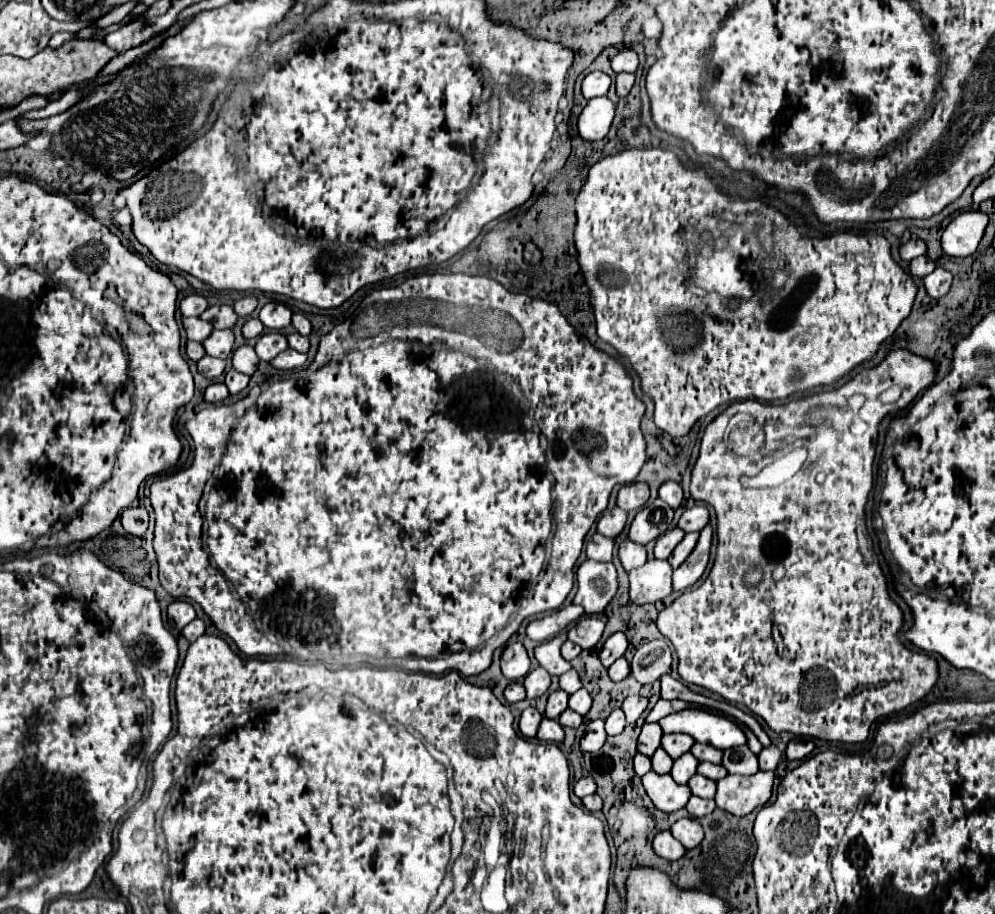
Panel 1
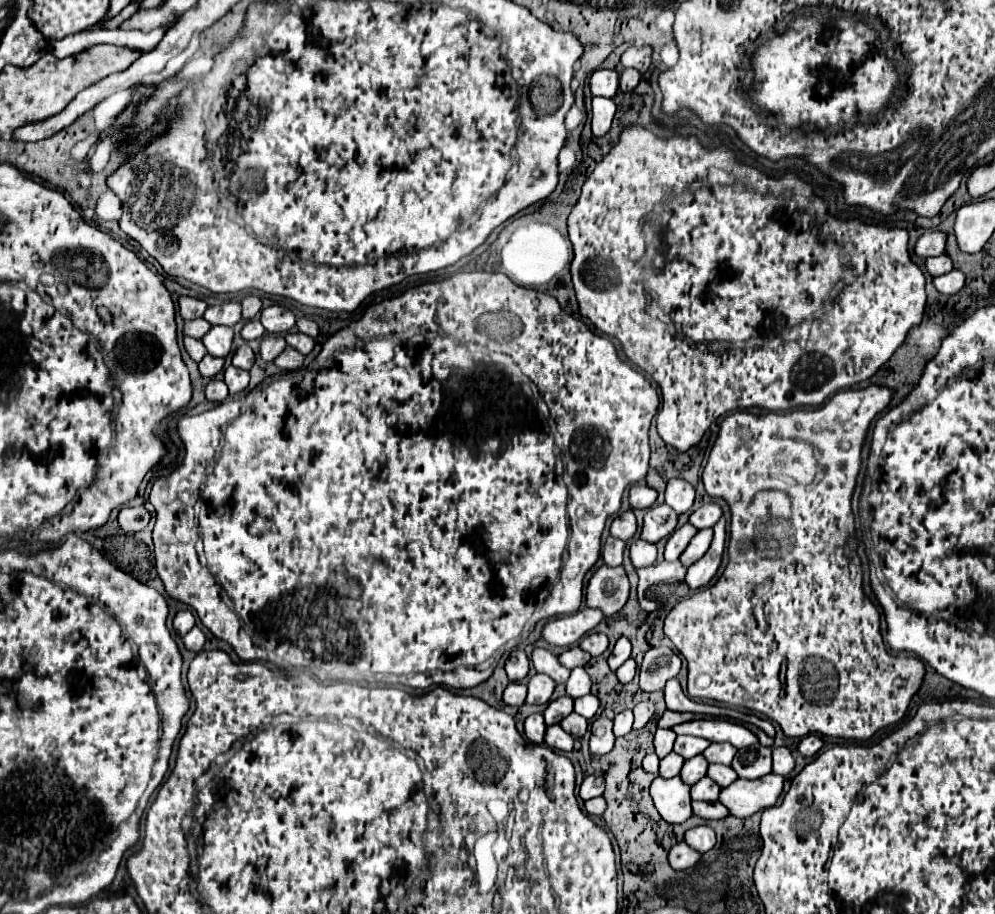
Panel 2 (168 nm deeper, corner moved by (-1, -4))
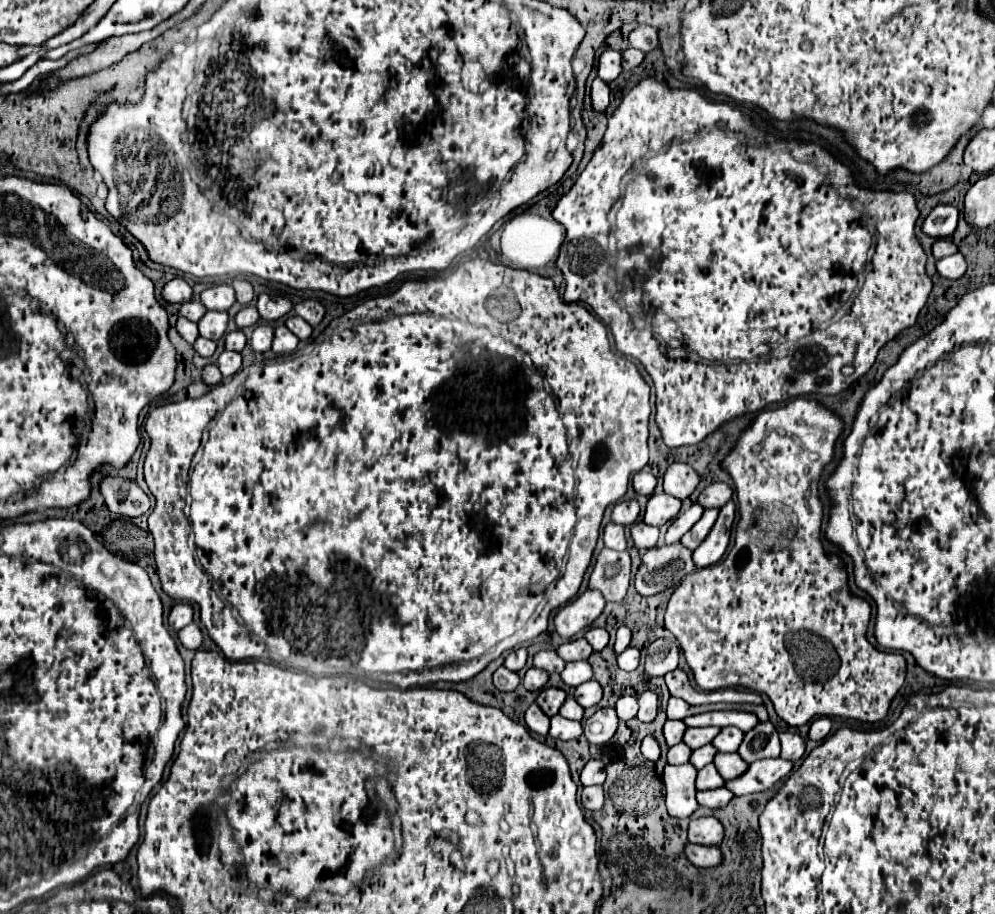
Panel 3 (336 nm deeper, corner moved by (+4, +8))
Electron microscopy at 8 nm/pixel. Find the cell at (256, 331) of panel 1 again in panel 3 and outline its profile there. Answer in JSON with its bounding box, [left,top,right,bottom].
[235,304,259,328]

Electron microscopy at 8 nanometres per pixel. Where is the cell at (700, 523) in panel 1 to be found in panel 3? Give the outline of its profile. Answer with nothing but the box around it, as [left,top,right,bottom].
[699,482,733,508]

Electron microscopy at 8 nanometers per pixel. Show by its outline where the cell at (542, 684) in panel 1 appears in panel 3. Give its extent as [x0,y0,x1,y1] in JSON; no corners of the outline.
[523,668,549,690]

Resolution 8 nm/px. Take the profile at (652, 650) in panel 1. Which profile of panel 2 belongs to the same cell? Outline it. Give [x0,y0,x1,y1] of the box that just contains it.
[640,646,680,692]

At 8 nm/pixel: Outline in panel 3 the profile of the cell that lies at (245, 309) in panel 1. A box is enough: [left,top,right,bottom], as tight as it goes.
[231,280,253,304]

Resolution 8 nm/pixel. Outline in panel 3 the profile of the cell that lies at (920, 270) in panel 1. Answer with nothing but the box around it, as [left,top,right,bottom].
[933,240,959,258]

